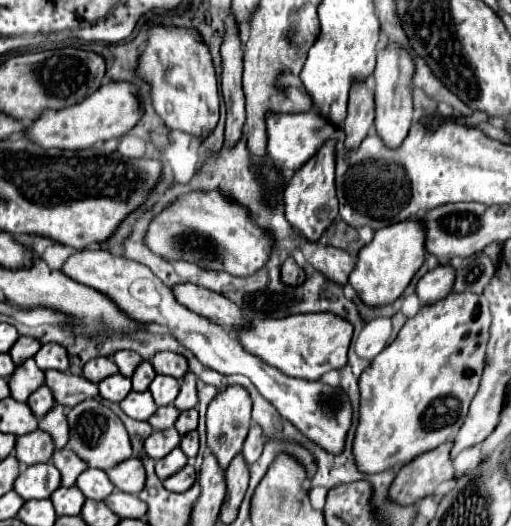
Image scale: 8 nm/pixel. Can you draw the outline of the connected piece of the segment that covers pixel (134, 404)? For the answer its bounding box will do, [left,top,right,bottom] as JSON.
[119,390,157,420]

